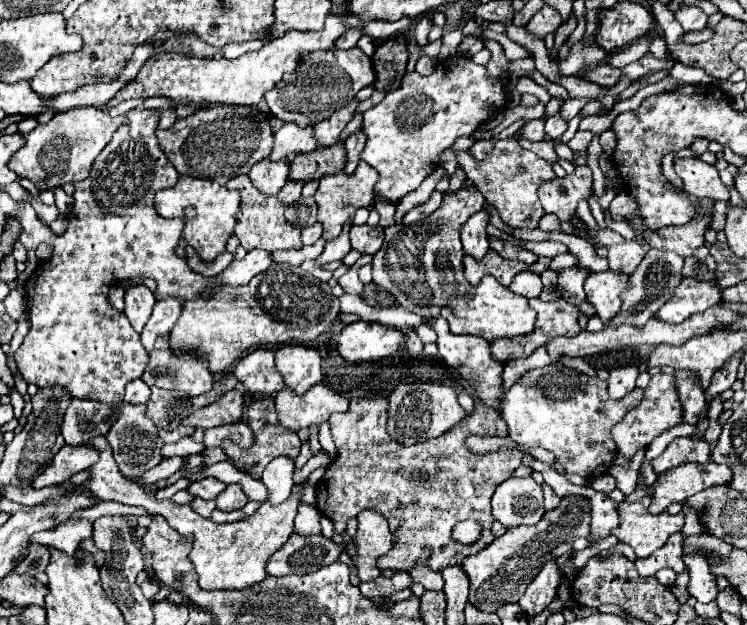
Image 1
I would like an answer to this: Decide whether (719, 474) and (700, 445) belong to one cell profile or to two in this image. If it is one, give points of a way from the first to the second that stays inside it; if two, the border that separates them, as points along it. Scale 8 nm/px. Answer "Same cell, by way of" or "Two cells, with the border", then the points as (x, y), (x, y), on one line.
Two cells, with the border (659, 477), (676, 466), (681, 466), (688, 462), (704, 463), (709, 462), (711, 459)

